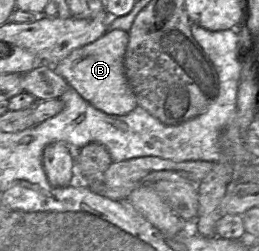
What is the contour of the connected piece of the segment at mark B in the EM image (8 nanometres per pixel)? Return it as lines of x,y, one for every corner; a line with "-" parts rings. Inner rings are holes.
109,29
94,42
75,49
66,58
52,65
53,69
96,109
110,115
126,115
138,106
137,97
124,70
128,41
128,31

